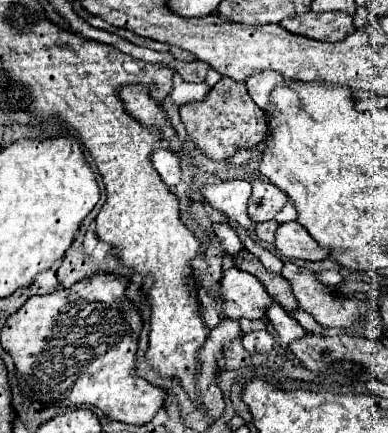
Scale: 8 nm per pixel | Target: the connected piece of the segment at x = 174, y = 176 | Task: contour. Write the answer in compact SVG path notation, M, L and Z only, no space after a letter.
M158 145L152 153L152 163L154 163L156 171L160 173L162 181L168 187L176 187L180 183L180 179L182 179L182 167L180 167L182 159L174 151L170 151L164 145Z

